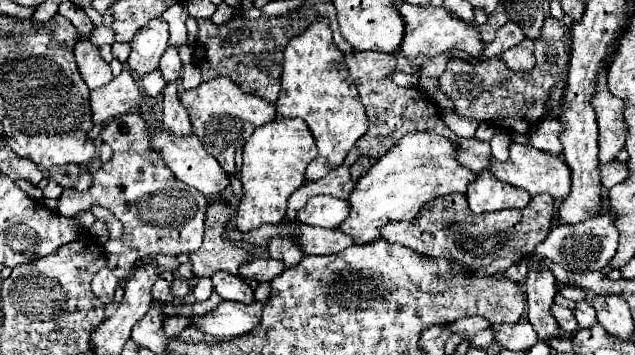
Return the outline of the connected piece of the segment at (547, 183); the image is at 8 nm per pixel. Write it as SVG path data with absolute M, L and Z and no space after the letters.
M521 143L509 145L509 161L507 163L497 163L493 159L489 171L499 181L509 183L509 185L515 185L519 189L525 189L531 197L537 197L537 195L547 193L547 195L553 197L553 201L557 205L569 195L569 189L571 189L571 169L567 167L567 163L561 157L553 155L553 153L537 151L531 145L521 145Z

